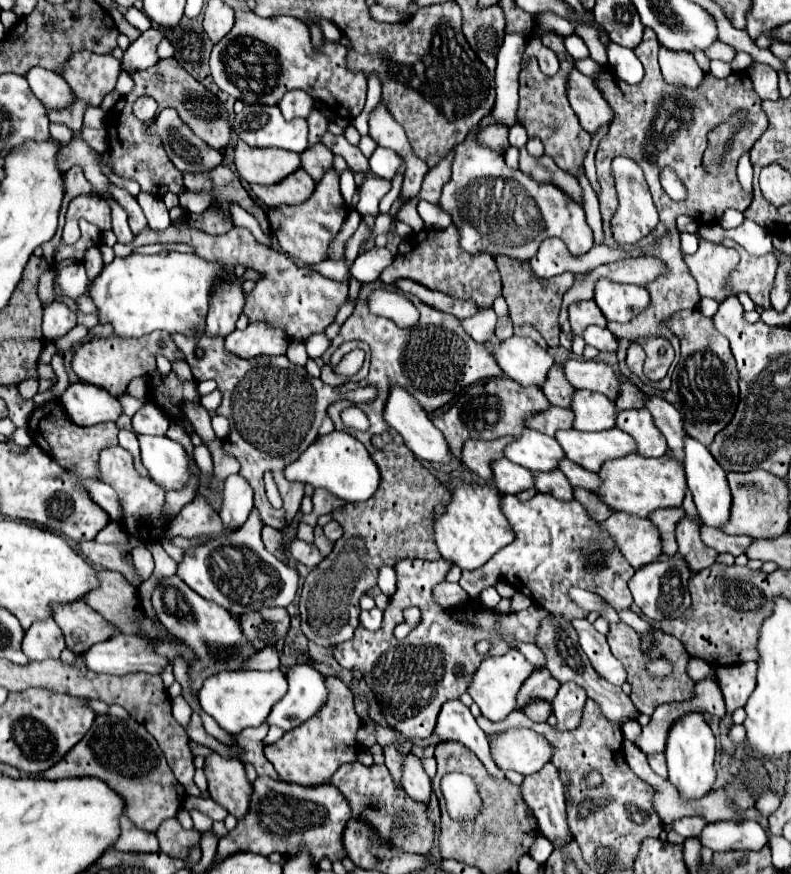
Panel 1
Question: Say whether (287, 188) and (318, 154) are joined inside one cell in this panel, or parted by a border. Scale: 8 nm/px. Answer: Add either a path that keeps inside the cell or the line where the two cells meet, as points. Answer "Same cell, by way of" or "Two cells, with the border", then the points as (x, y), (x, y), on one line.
Two cells, with the border (301, 168), (303, 168), (316, 182)

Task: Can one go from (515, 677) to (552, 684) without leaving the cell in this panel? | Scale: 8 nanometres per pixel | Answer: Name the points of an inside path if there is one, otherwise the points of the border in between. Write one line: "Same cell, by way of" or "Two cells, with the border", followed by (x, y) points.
Two cells, with the border (516, 710), (517, 695), (520, 688), (534, 674), (534, 670)

